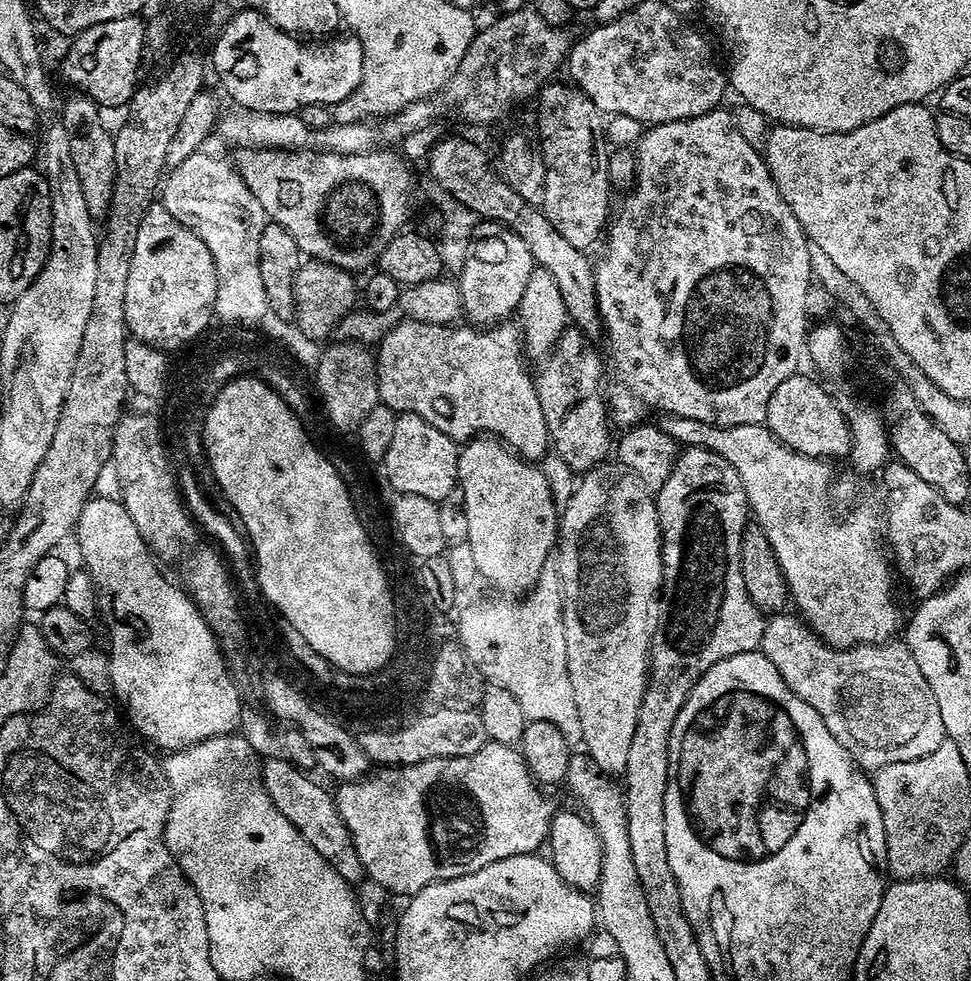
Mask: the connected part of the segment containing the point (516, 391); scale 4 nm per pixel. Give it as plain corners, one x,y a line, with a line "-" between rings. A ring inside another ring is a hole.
407,318
401,319
401,321
401,324
393,323
389,327
384,337
378,342
378,347
374,352
380,403
385,404
387,408
394,409
397,414
409,412
410,414
418,414
422,418
426,418
426,422
430,422
430,426
438,426
438,430
442,430
442,434
446,434
449,438
457,442
467,441
477,434
487,434
489,437
499,440
511,448
521,460
529,462
540,462
540,459
547,452
550,452
550,437
548,427
546,426
546,414
542,414
542,402
538,402
533,373
528,373
528,368
524,365
526,353
522,343
522,332
515,323
501,322
495,326
488,326
481,330
476,326
467,326
468,328
456,326
451,328
442,324
427,324
421,320
409,320

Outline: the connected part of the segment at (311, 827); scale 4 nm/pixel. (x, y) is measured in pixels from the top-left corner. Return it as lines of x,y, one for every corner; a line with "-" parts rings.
265,759
262,779
274,806
278,806
281,814
310,842
310,846
314,846
314,850
318,850
318,854
338,870
343,880
353,886
359,885
359,880
363,881
366,873
358,858
358,850
354,850
350,830
346,830
346,822
342,822
338,814
333,793
311,775
295,769
289,760

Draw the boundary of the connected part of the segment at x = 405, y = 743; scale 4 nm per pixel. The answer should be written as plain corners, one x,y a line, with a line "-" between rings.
479,711
470,716
459,712
444,712
415,724
415,728
400,732
399,735
377,733
364,739
365,748
375,756
372,763
376,766
403,766
417,764
430,758
473,756
478,754
478,750
482,750
482,746
487,743
489,738
486,734
486,726
482,726

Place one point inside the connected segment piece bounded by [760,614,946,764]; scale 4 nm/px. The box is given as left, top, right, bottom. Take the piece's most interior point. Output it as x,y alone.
888,705

